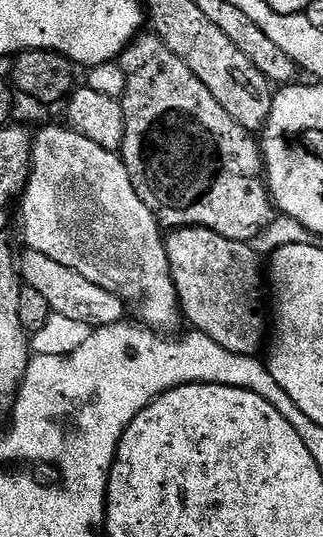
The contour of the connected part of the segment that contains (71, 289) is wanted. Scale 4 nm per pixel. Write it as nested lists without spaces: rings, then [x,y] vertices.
[[[26,248],[24,252],[19,257],[22,282],[28,288],[39,291],[39,295],[43,295],[43,299],[47,299],[47,303],[55,313],[75,319],[78,323],[92,325],[94,329],[102,329],[105,325],[119,325],[126,320],[126,302],[114,293],[103,291],[103,287],[91,283],[91,279],[83,279],[83,275],[79,275],[79,271],[75,271],[71,267],[63,267],[59,263],[55,263],[55,259],[43,255],[39,251]]]

